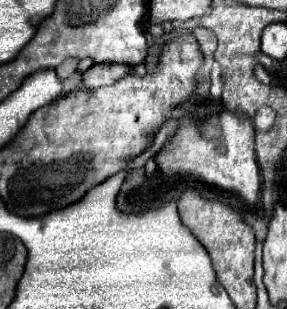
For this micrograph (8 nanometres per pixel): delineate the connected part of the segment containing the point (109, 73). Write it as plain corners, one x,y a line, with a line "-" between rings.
102,62
94,64
84,72
84,86
86,88
98,88
98,86
108,86
114,84
116,80
128,76
132,68
128,64
112,64
112,62

